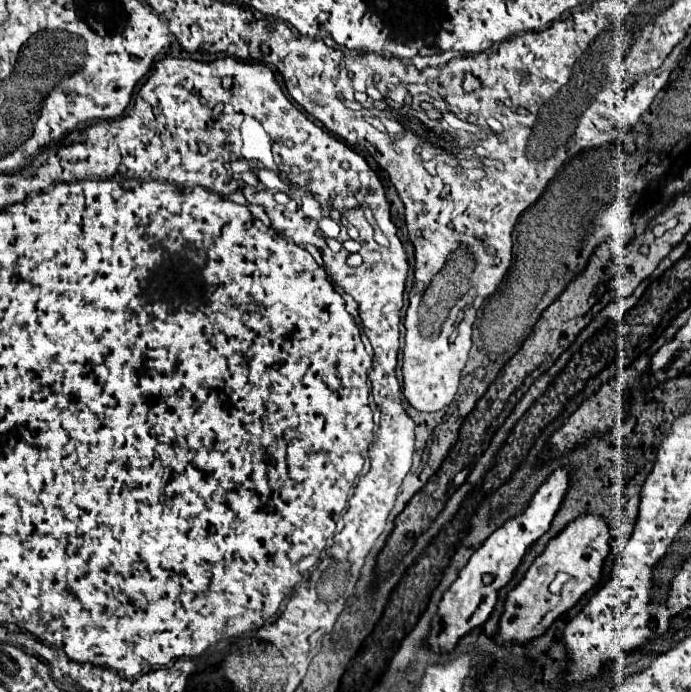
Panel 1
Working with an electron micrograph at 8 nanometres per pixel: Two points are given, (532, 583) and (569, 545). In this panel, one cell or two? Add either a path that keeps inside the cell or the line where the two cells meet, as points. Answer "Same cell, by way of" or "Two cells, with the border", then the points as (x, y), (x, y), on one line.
Same cell, by way of (553, 567)

